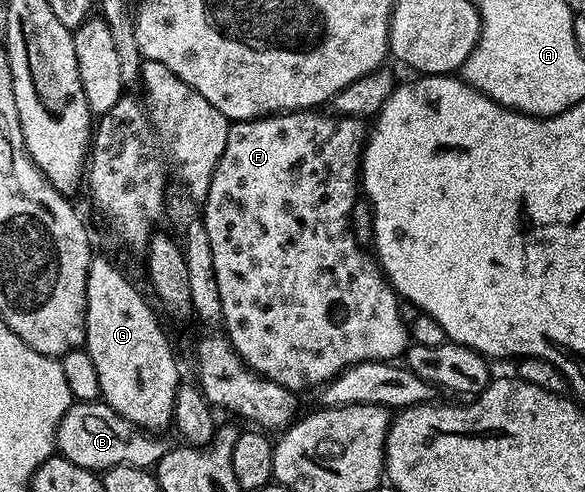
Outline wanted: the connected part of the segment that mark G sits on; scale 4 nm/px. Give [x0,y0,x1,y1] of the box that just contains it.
[85,256,181,431]

